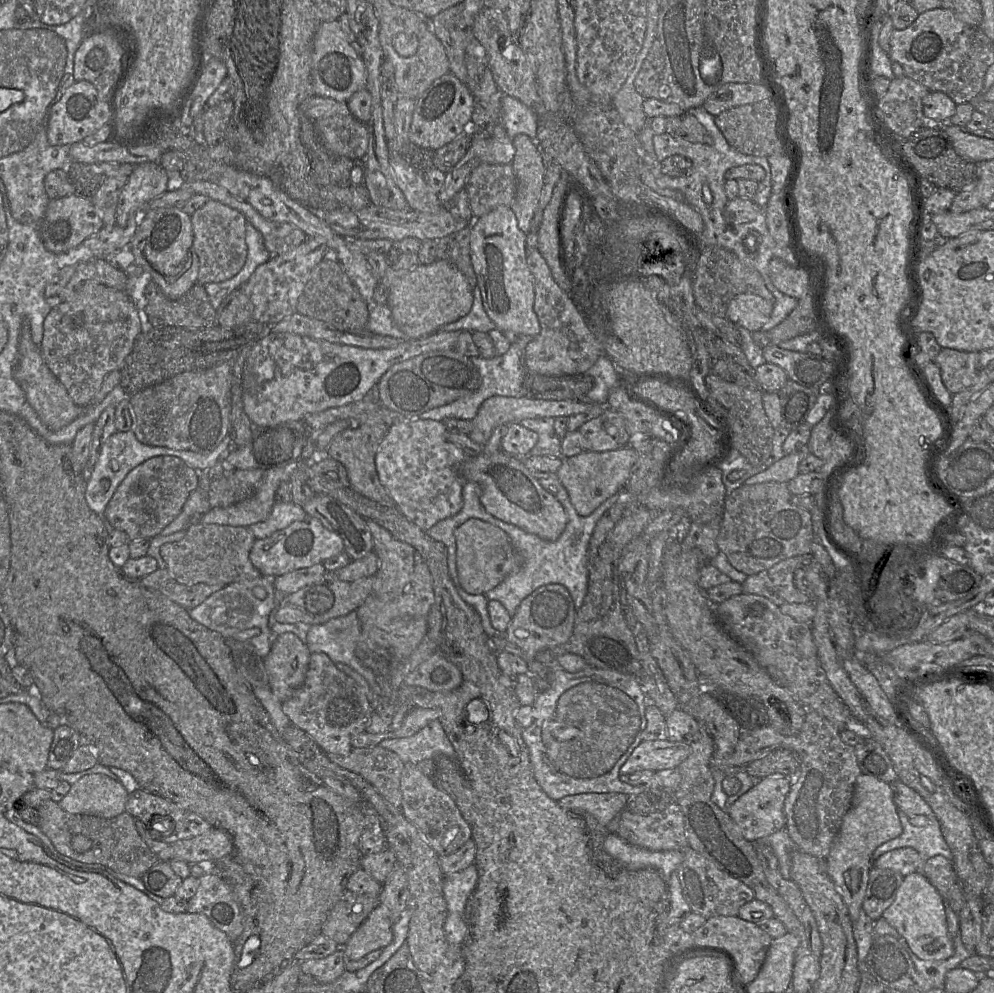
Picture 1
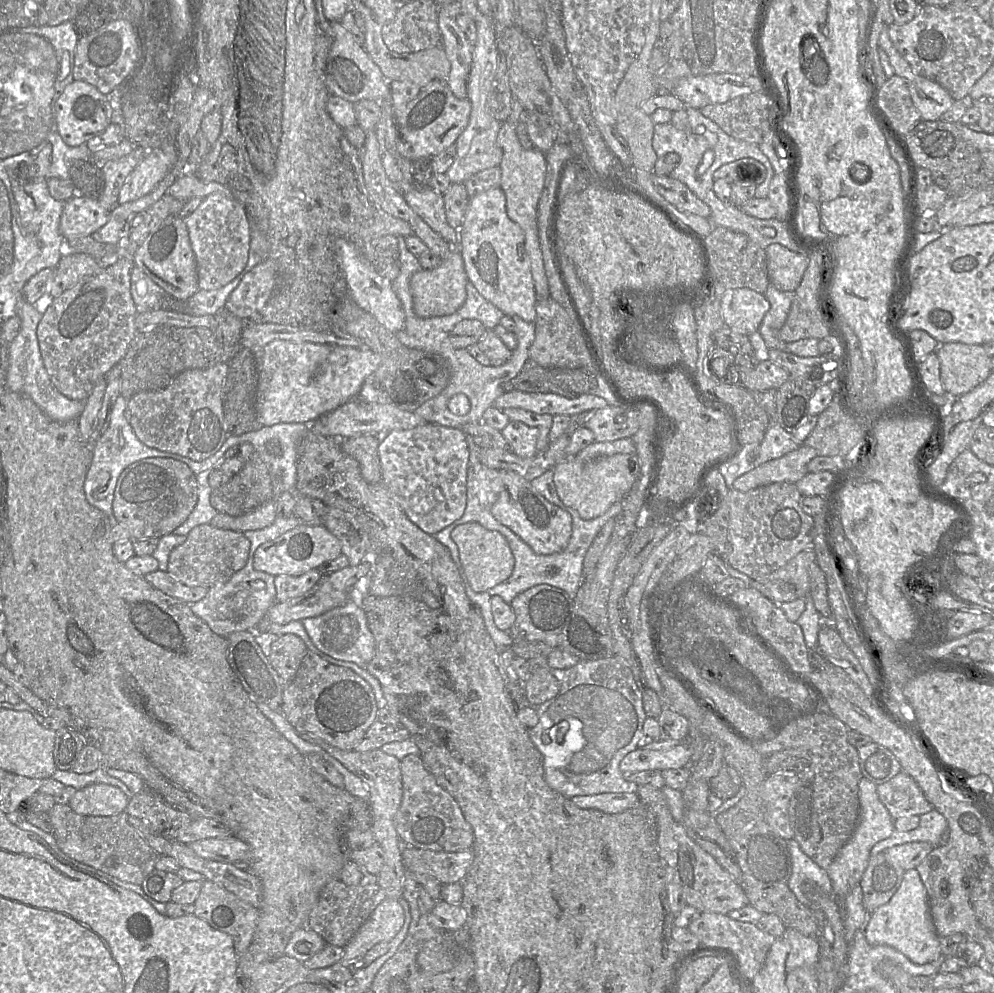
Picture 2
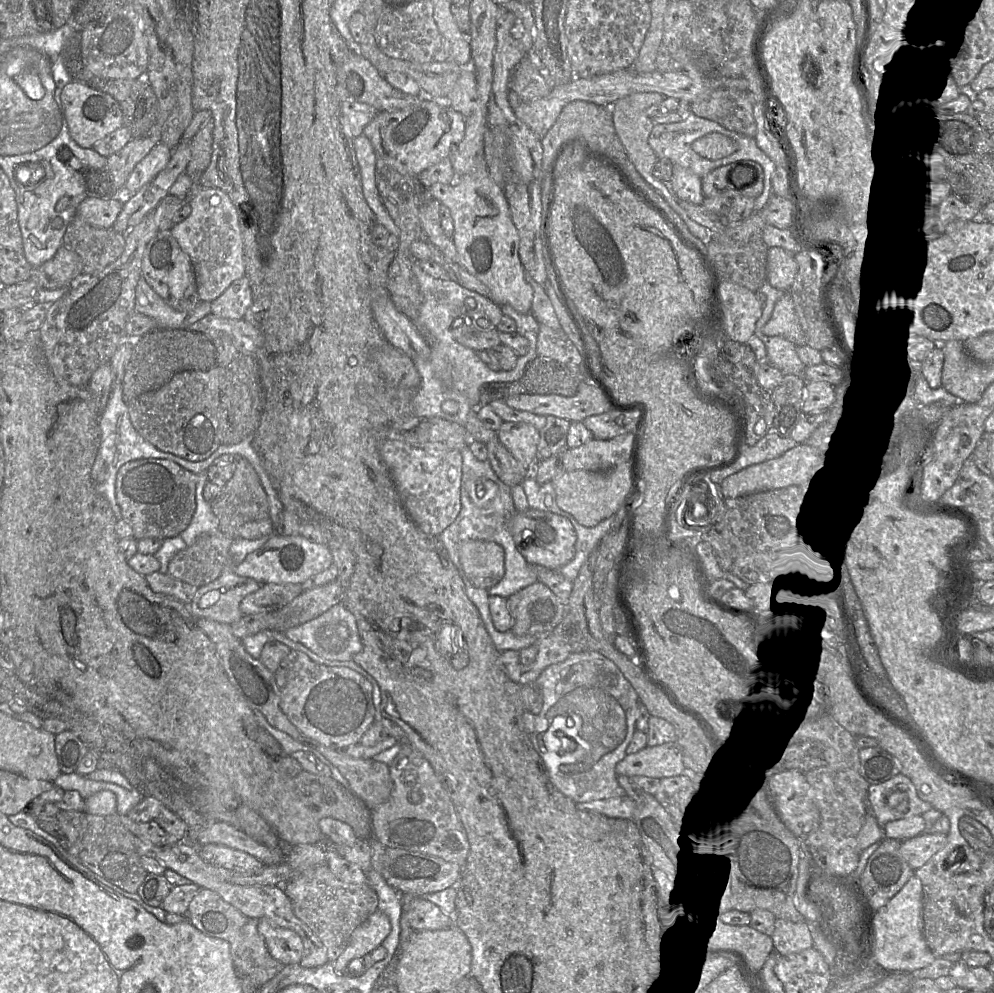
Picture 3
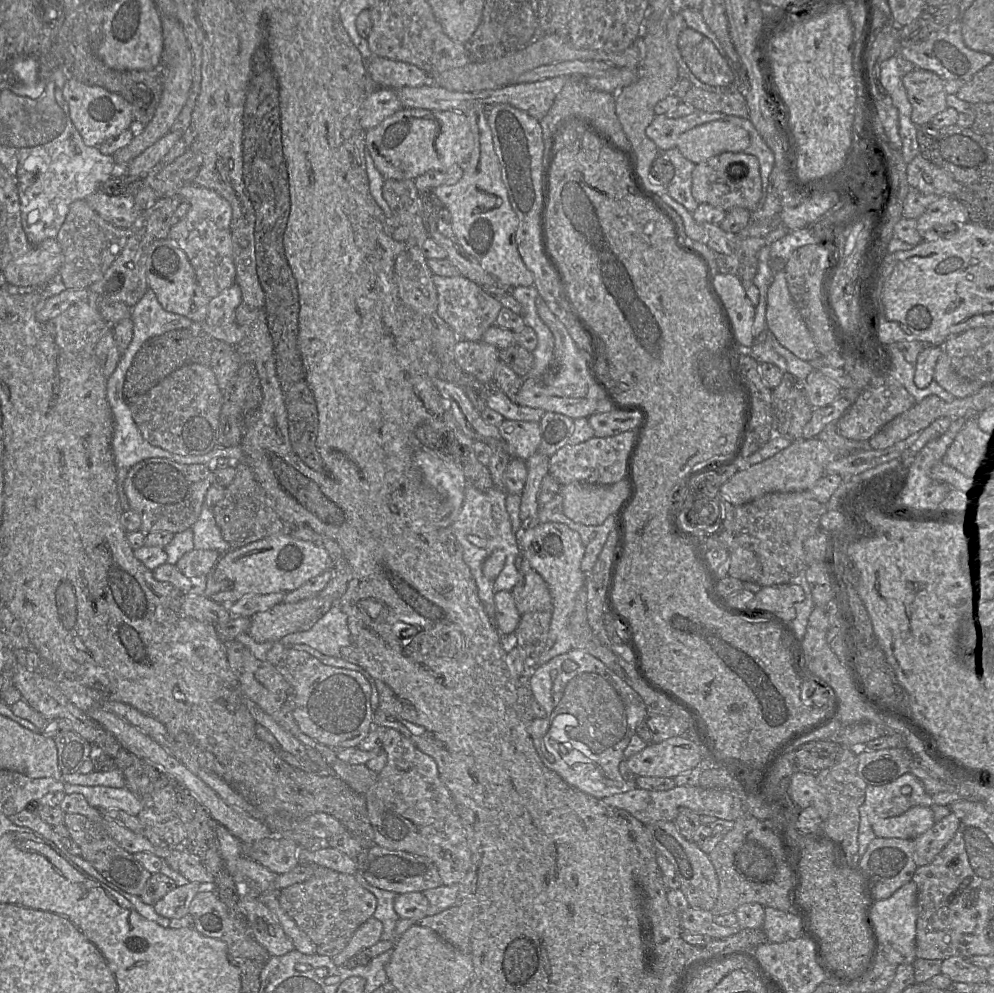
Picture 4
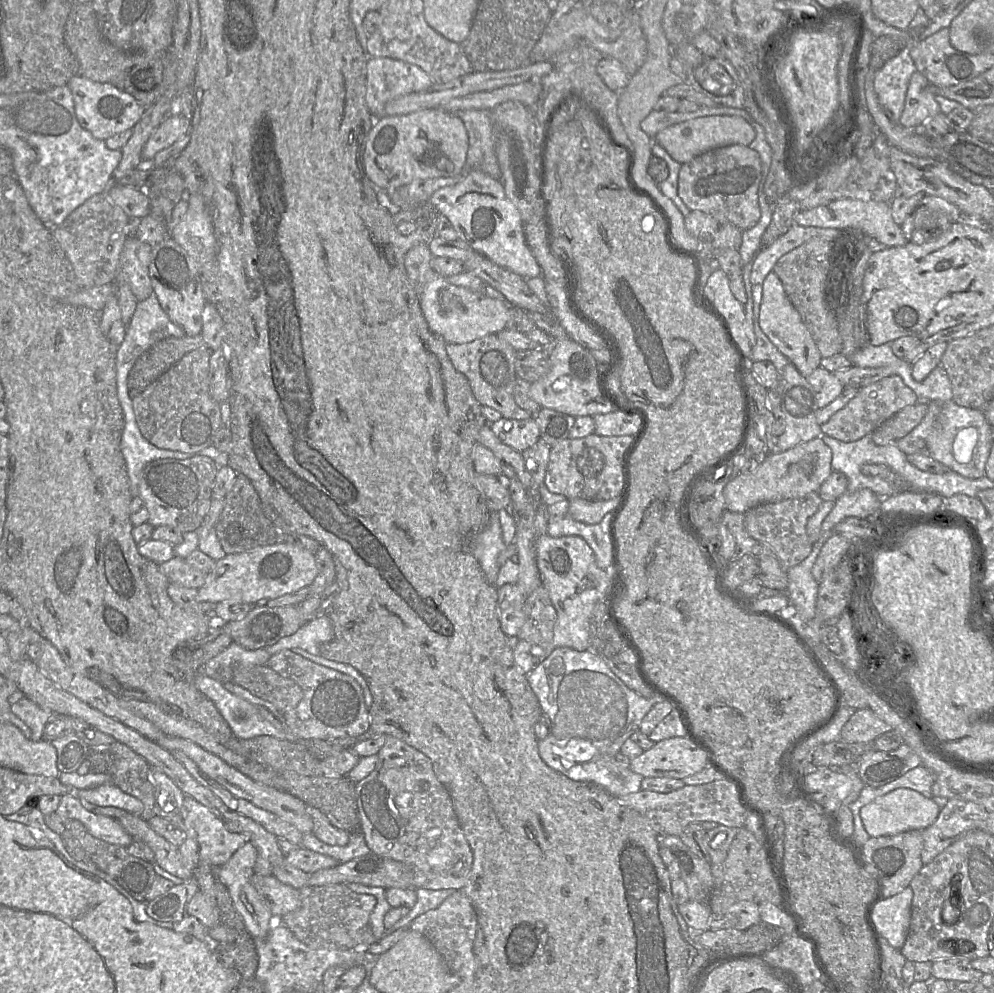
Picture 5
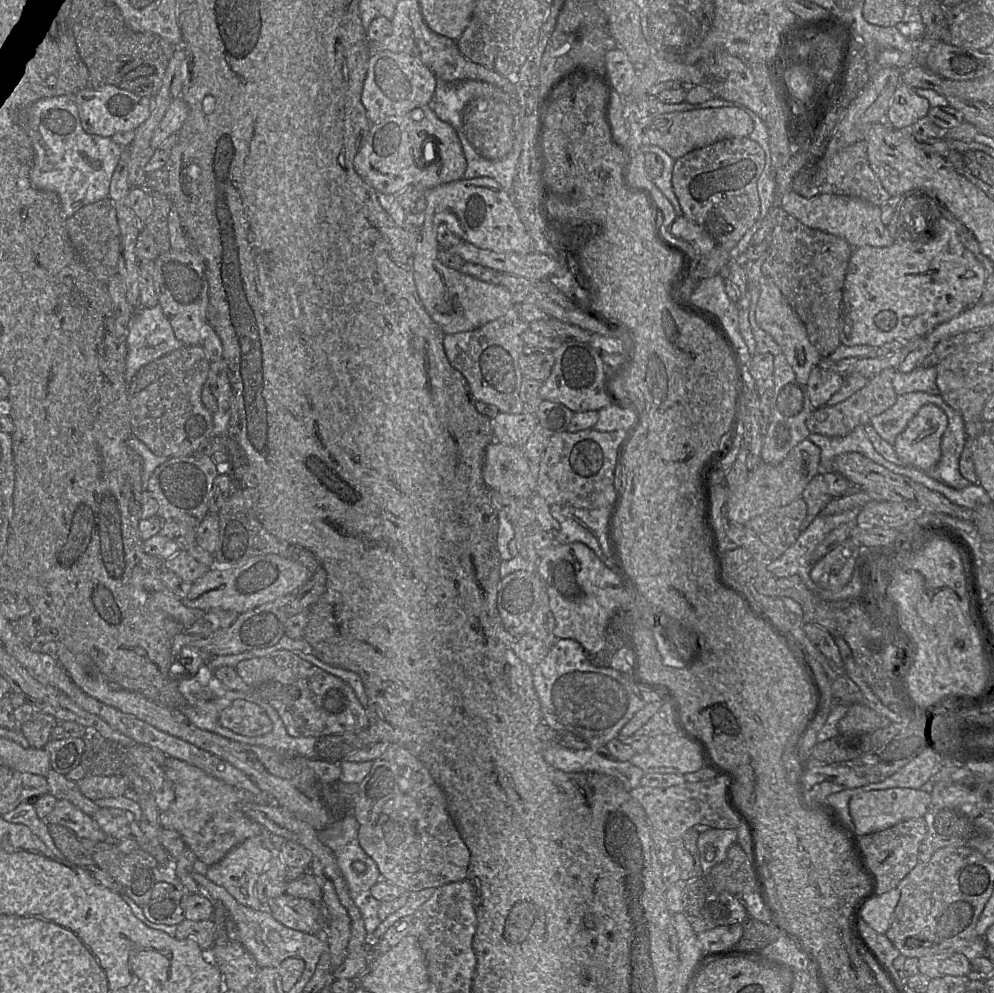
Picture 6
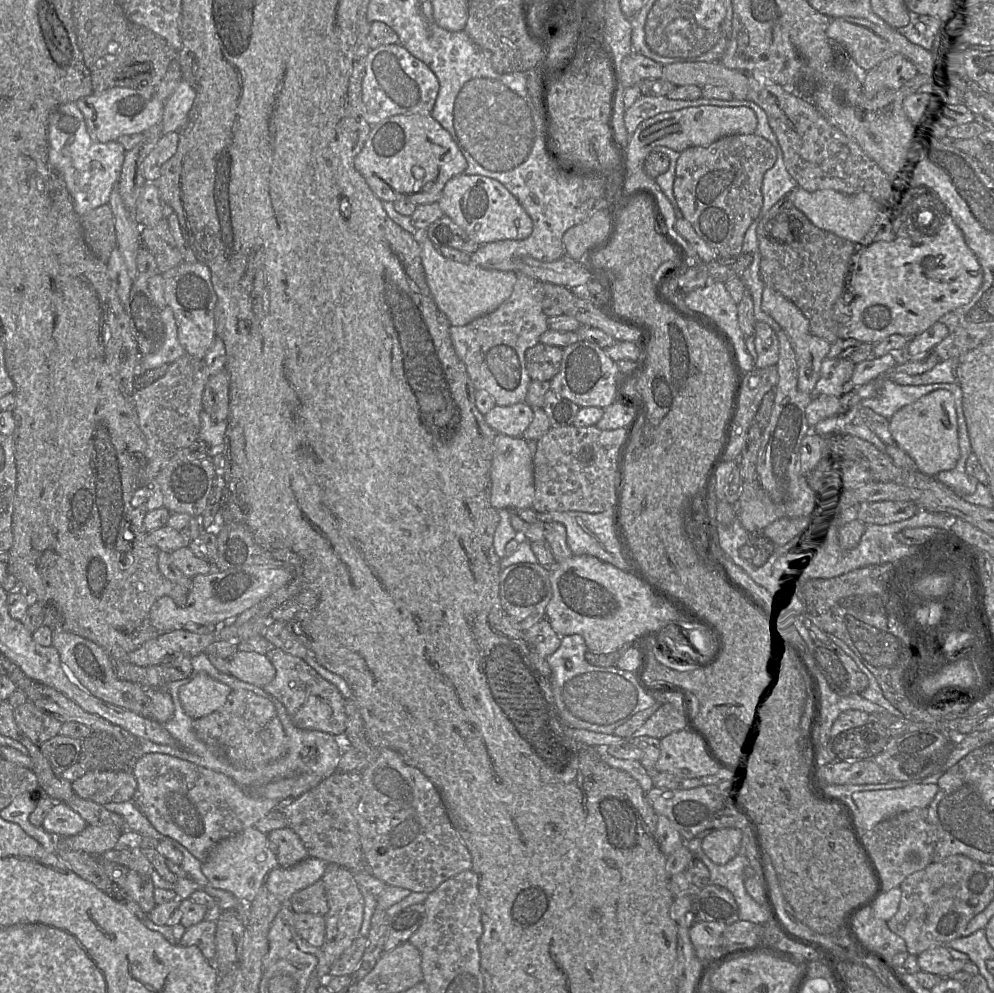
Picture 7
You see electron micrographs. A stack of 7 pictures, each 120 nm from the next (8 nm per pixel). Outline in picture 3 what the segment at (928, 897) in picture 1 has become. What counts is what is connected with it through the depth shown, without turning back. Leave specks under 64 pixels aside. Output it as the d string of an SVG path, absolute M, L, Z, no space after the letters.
M913 875L895 896L875 912L867 946L873 962L887 972L911 973L935 961L936 957L923 933L923 888L917 876Z

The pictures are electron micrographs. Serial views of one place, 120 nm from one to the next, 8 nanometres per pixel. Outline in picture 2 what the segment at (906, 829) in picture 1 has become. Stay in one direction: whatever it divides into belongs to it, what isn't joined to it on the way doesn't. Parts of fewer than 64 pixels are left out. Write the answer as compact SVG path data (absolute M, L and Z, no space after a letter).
M932 809L920 816L920 823L916 829L907 832L894 830L888 838L876 843L870 854L875 856L888 848L909 842L928 842L936 847L939 846L941 835L946 829L948 829L947 819Z

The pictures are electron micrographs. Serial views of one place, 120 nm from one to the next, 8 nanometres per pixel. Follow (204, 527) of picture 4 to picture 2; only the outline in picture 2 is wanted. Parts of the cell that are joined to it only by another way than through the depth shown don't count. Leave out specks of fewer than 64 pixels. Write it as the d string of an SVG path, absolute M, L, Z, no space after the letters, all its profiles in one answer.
M208 469L196 475L198 483L197 504L185 522L177 527L172 534L187 536L194 527L209 524L217 515L217 510L210 504L212 488L209 486L208 477L211 470L212 469Z

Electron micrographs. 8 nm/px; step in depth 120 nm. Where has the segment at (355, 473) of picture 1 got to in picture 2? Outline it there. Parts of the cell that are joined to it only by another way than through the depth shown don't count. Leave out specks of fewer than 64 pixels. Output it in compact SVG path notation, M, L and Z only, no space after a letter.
M362 434L338 438L341 450L353 457L360 466L361 475L370 484L382 482L378 457L378 434Z

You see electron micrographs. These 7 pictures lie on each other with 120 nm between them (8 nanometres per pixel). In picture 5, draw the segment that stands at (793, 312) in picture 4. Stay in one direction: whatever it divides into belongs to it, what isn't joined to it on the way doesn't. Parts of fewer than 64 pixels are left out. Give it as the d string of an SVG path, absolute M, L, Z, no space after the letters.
M773 271L766 276L763 282L759 325L769 340L804 377L811 375L820 366L822 356L817 345L800 313L787 296L781 280Z

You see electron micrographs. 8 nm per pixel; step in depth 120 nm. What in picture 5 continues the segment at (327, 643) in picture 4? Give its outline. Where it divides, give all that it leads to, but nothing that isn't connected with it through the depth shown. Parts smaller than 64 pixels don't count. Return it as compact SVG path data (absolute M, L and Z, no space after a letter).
M318 615L304 623L295 633L285 636L265 649L270 655L294 647L302 648L313 655L320 655L320 646L334 637L334 629L330 618Z

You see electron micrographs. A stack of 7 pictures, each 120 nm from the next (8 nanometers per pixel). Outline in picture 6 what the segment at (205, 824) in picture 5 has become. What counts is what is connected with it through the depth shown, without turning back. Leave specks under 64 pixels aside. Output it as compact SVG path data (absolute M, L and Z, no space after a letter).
M167 757L163 769L173 784L175 799L166 811L159 813L160 825L177 831L186 847L207 867L219 862L246 839L262 834L264 827L242 812L244 804L256 803L256 797L251 792L226 784L176 758Z

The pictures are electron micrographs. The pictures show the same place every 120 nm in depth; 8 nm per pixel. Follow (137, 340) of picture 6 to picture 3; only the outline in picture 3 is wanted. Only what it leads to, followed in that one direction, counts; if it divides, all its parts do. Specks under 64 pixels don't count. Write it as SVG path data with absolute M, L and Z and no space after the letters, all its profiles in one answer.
M141 277L135 289L135 312L152 318L157 329L186 329L211 313L211 302L200 301L189 311L177 311L169 306Z

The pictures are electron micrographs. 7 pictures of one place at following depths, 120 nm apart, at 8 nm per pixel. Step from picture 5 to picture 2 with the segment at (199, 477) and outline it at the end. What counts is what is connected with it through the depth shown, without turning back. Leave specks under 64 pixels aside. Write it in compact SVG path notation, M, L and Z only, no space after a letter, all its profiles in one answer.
M151 457L137 461L121 472L112 507L117 523L127 527L133 540L140 540L172 534L185 522L197 501L197 476L187 464L171 458Z

